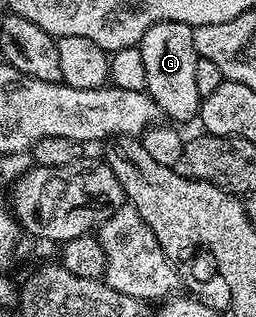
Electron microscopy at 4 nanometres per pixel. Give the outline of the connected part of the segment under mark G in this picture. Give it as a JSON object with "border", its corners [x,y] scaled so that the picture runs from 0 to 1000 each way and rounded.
{"border":[[[605,76],[547,126],[539,151],[551,167],[551,192],[566,192],[566,256],[574,259],[566,284],[586,300],[594,325],[625,353],[641,350],[660,372],[688,375],[688,382],[668,379],[688,391],[730,388],[742,375],[758,379],[773,366],[785,322],[785,303],[770,281],[770,218],[785,205],[785,189],[754,142],[754,91],[734,76]]]}

